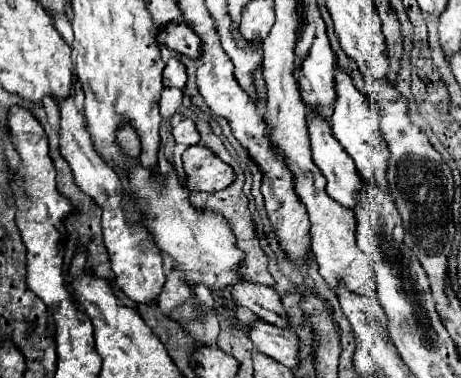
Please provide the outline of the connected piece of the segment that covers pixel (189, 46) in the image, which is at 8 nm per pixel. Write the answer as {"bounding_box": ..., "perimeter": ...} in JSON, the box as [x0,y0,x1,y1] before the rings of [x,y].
{"bounding_box":[157,23,199,59],"perimeter":[[[169,23],[157,33],[157,43],[191,59],[199,57],[199,37],[185,23]]]}

